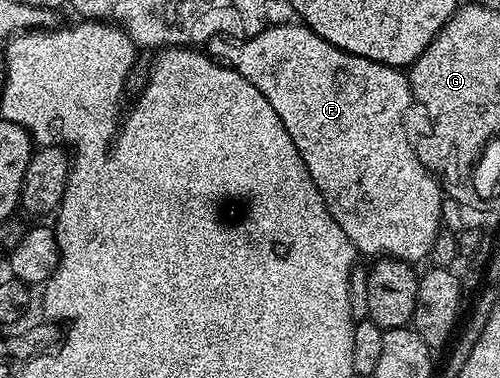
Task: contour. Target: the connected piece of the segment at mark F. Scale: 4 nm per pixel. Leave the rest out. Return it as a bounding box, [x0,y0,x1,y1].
[233,21,445,265]

